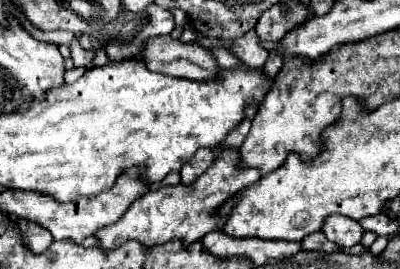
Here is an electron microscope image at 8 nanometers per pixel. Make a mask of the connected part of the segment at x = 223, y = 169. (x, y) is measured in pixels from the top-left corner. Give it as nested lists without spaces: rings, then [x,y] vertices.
[[[220,146],[216,148],[214,166],[210,166],[194,184],[162,186],[154,192],[140,196],[134,204],[130,204],[128,212],[120,220],[116,220],[106,228],[100,228],[94,234],[98,238],[96,246],[100,250],[112,250],[124,244],[126,240],[138,240],[146,248],[160,246],[170,240],[182,240],[184,246],[190,246],[204,234],[220,230],[226,224],[226,216],[218,214],[220,206],[260,180],[258,170],[238,166],[238,156],[240,156],[238,150],[226,150],[224,146]]]

